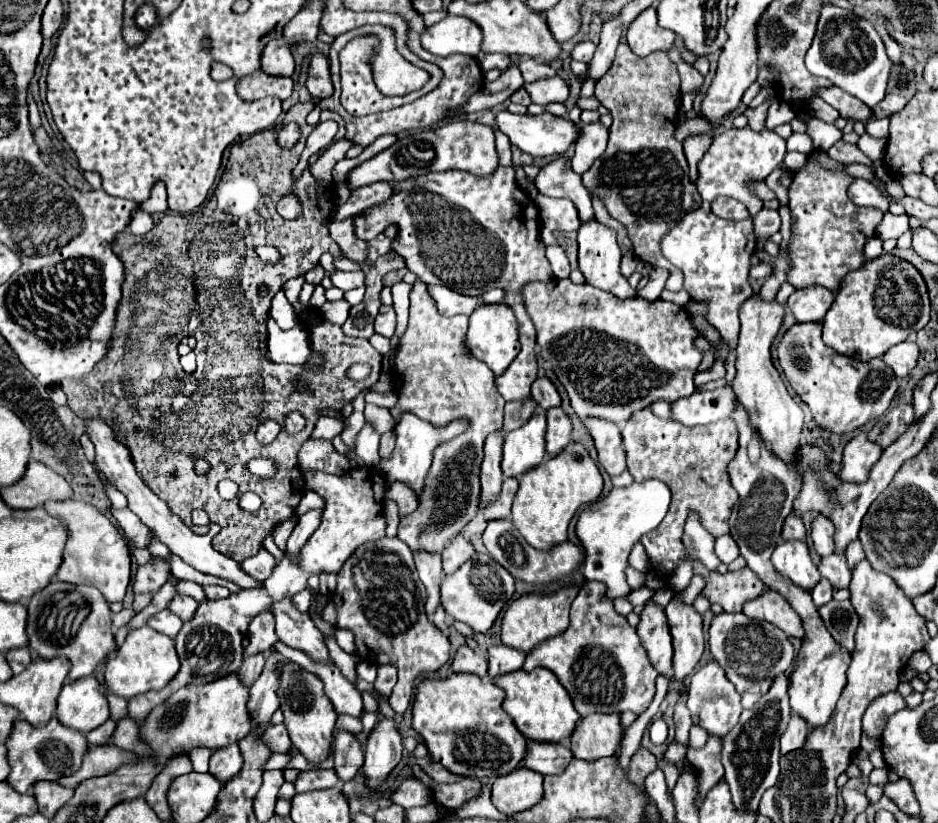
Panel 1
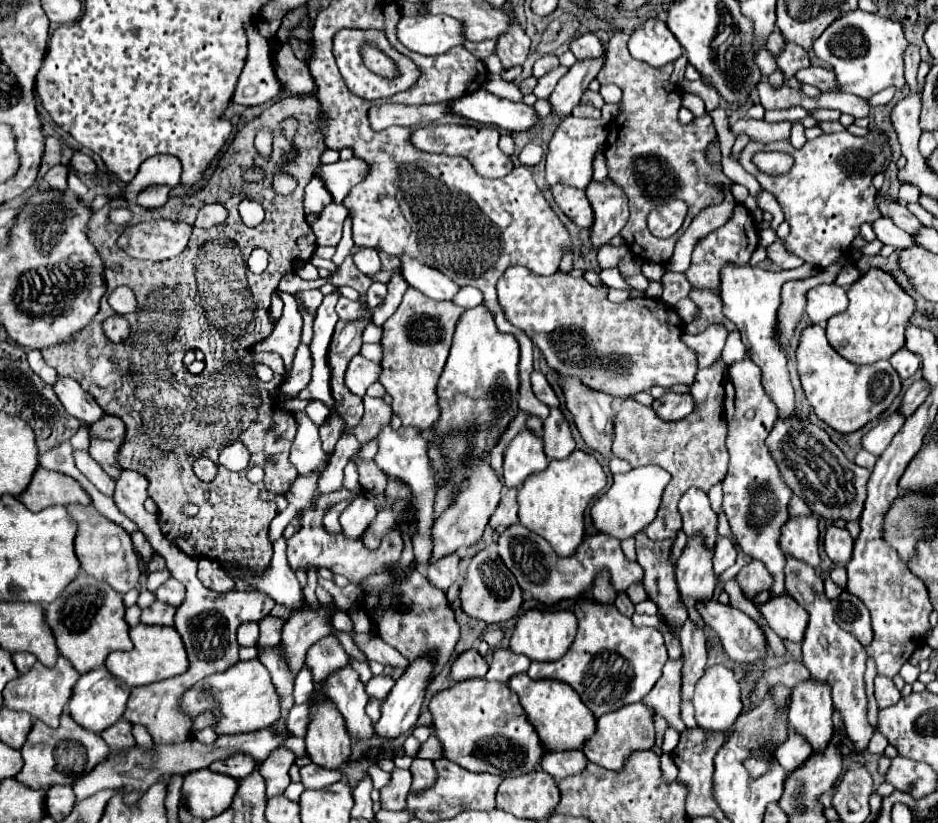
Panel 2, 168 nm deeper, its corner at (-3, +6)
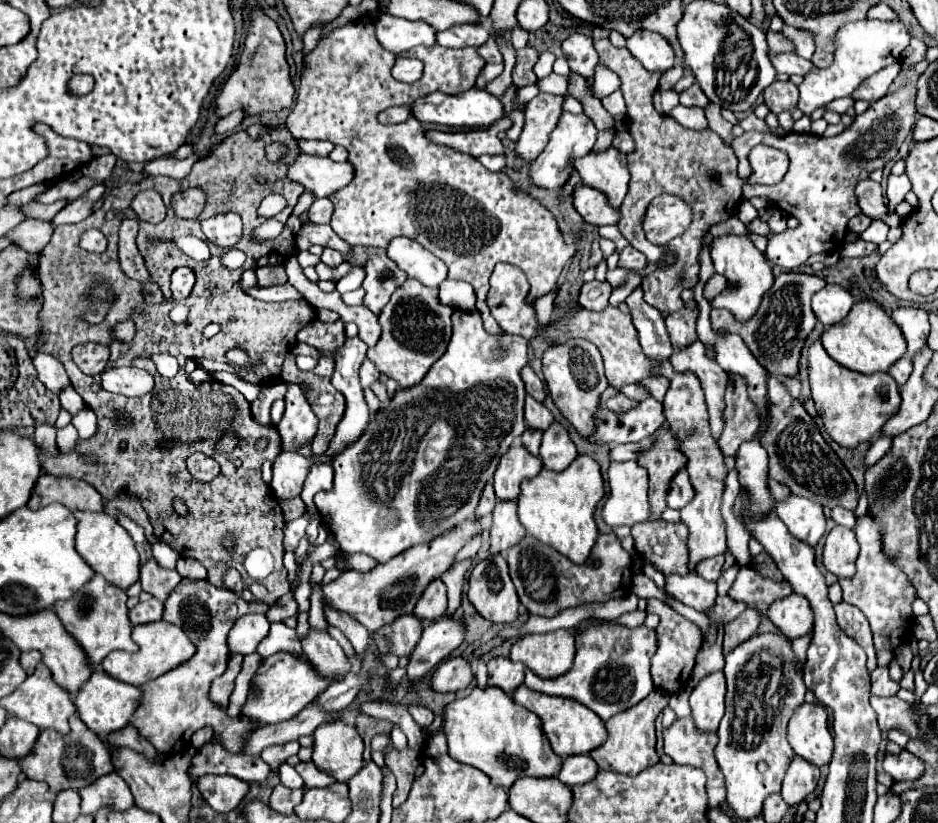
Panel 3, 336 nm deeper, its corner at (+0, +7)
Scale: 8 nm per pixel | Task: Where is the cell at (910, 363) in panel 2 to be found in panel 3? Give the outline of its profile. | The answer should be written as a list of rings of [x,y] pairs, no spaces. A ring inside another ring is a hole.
[[[904,356],[904,358],[896,360],[896,362],[890,366],[888,374],[896,380],[896,384],[902,386],[902,384],[910,378],[910,374],[912,374],[912,358],[910,358],[910,356]]]

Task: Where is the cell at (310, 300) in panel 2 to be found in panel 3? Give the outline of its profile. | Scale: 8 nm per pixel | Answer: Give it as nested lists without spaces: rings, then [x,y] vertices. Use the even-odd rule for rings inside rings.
[[[288,282],[282,286],[270,286],[270,288],[256,288],[256,290],[246,290],[252,298],[264,300],[264,302],[286,302],[286,300],[294,300],[294,302],[306,302],[310,308],[312,304]]]

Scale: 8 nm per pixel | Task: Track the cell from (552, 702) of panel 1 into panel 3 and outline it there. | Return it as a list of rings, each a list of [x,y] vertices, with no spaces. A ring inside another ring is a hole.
[[[520,684],[514,690],[512,698],[514,698],[516,704],[528,708],[530,712],[534,712],[542,720],[542,728],[544,728],[544,732],[546,732],[546,736],[548,736],[548,740],[552,744],[552,750],[562,758],[572,756],[572,754],[588,754],[590,750],[600,746],[604,742],[604,738],[606,738],[604,722],[592,710],[588,710],[580,702],[574,702],[572,698],[532,692],[524,684]]]

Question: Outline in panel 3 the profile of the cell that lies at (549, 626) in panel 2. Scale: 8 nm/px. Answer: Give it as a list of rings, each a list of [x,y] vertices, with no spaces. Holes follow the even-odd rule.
[[[562,628],[546,634],[522,636],[512,644],[510,658],[526,664],[526,668],[542,678],[556,678],[572,666],[574,634]]]

